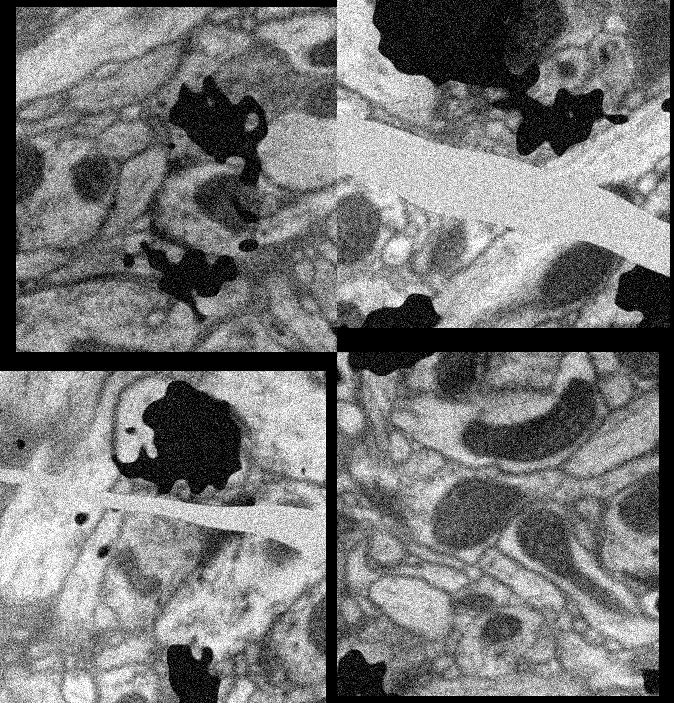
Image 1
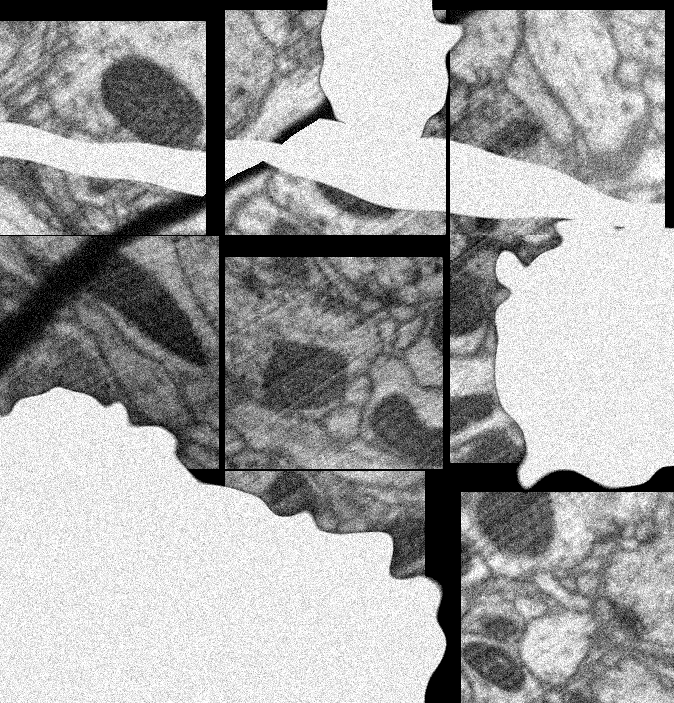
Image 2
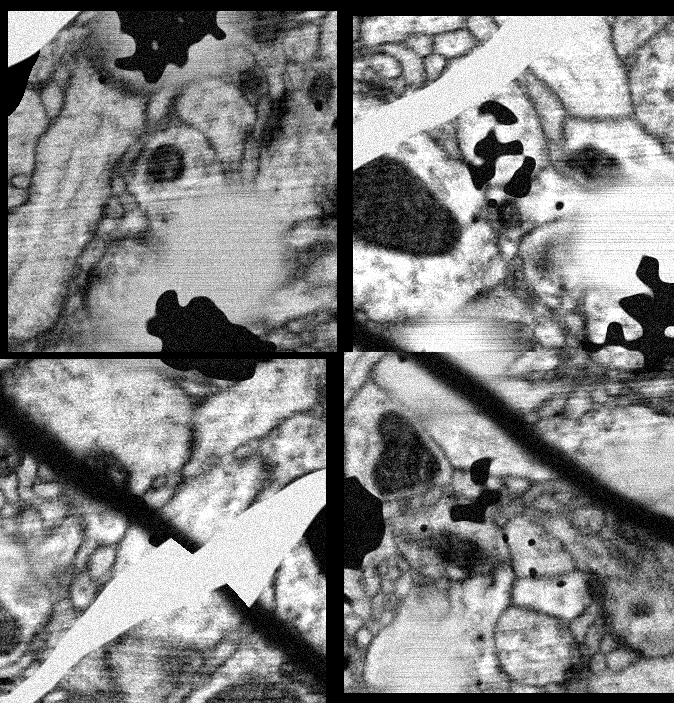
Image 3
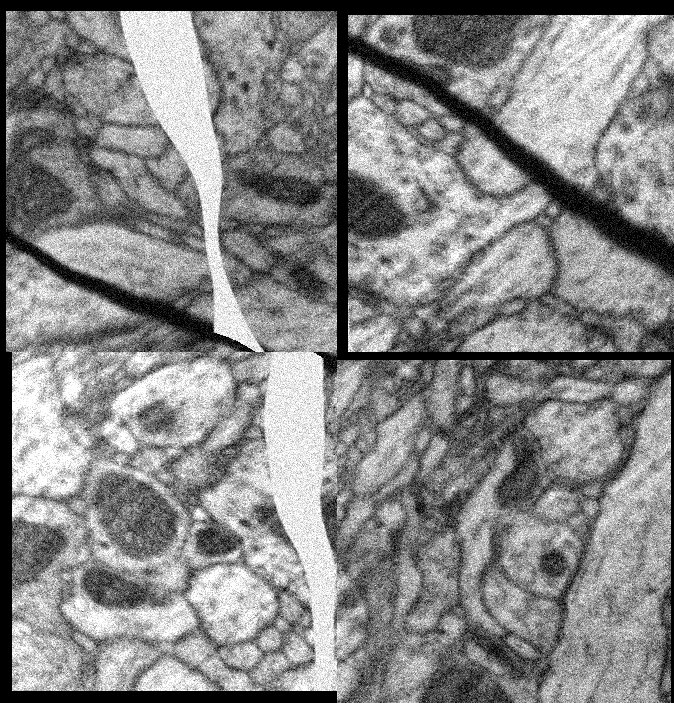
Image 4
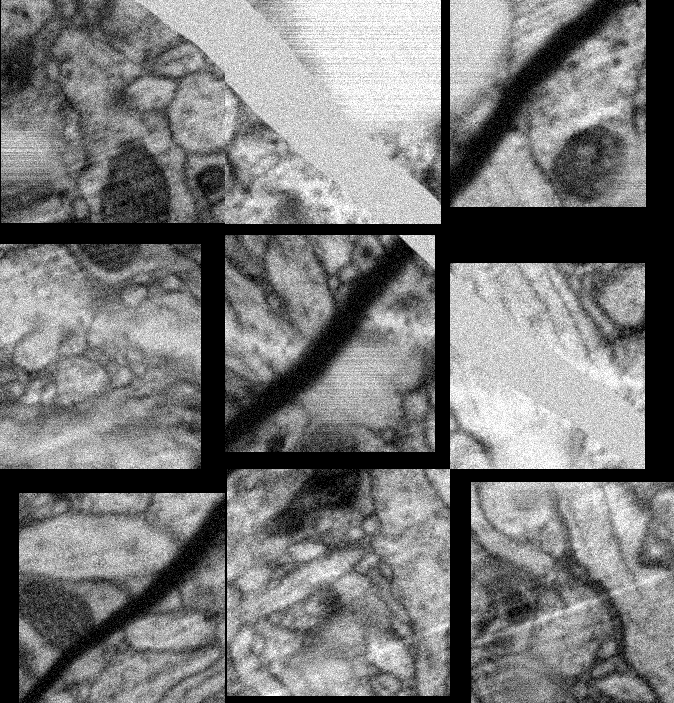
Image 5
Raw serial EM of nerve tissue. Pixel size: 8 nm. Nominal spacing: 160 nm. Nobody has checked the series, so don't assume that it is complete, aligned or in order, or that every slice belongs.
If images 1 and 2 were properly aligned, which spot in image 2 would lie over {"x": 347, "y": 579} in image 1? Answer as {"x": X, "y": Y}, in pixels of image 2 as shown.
{"x": 645, "y": 609}

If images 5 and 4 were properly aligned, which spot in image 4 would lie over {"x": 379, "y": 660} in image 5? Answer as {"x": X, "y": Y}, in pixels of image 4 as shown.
{"x": 409, "y": 396}

